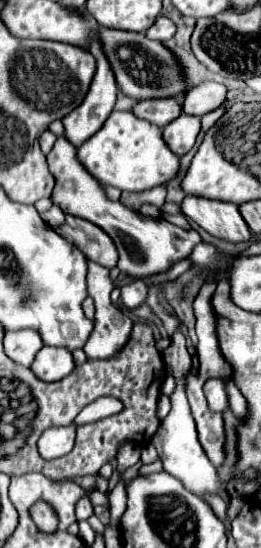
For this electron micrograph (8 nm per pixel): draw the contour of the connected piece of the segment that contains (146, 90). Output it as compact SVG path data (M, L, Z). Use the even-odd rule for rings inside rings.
M100 30L100 38L104 44L104 52L112 64L112 70L118 80L118 88L136 98L168 98L182 96L188 86L180 76L180 66L174 56L156 40L146 38L142 32L122 32L122 30Z

